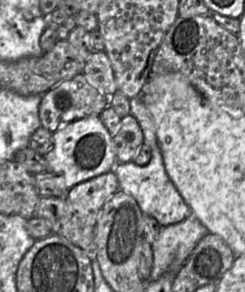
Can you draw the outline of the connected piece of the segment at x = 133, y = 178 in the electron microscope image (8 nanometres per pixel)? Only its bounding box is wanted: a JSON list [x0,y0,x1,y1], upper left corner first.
[113,96,192,226]

